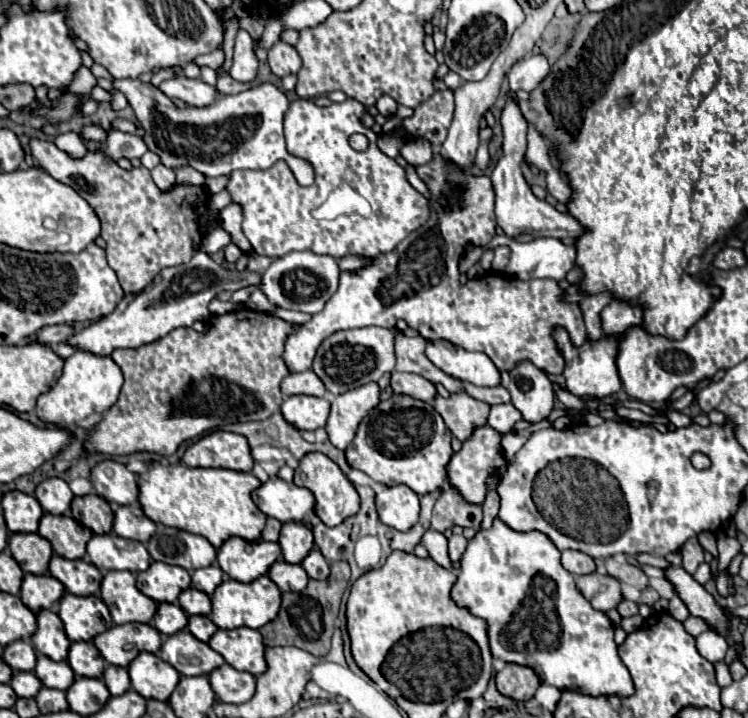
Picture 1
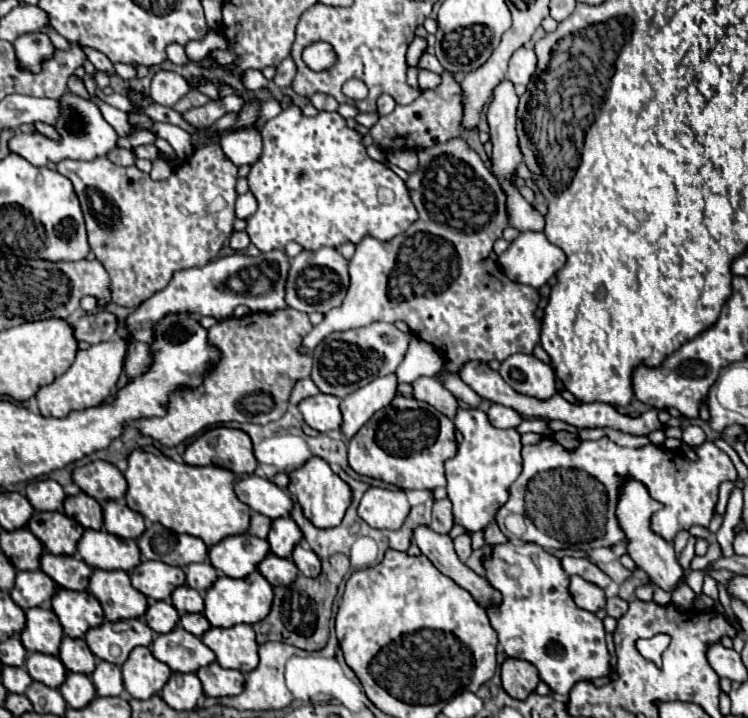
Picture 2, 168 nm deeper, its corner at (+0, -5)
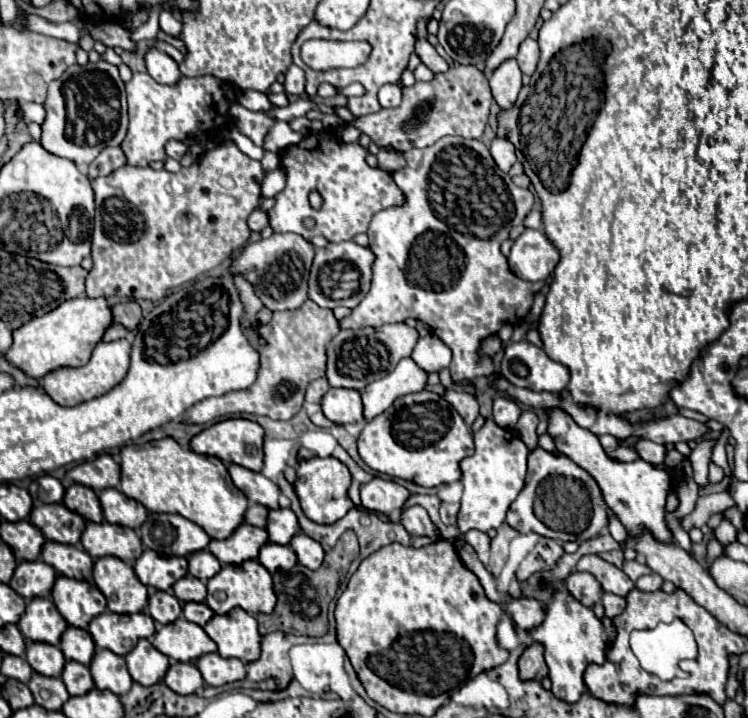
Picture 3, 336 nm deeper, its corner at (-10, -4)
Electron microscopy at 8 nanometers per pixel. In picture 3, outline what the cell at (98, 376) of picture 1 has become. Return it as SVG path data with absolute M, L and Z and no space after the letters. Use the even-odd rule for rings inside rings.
M127 339L99 343L87 365L77 367L77 369L57 369L57 371L51 371L49 375L45 375L43 389L57 405L63 405L63 407L75 407L79 403L101 397L101 395L109 393L115 385L119 385L123 381L123 377L127 375L129 353L131 353L131 343Z

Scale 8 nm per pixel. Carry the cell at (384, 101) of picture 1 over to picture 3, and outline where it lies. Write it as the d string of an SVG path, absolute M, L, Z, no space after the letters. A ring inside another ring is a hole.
M383 85L379 89L381 107L399 107L399 101L401 101L401 87L399 85Z

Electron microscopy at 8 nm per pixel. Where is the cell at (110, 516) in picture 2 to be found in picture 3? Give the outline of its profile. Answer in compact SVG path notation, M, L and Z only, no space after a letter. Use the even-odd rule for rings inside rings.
M105 489L99 495L99 501L103 507L103 517L109 523L139 529L139 525L143 525L143 521L147 519L147 509L139 501L129 499L117 489Z

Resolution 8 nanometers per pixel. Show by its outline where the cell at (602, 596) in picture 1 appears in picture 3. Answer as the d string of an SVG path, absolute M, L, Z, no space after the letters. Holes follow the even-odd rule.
M579 571L573 573L567 579L567 589L577 601L581 601L587 607L593 607L595 603L599 603L603 595L599 581L591 573L579 573Z

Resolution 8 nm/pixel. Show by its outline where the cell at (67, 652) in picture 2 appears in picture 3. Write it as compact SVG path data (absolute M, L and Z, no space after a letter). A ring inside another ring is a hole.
M67 627L67 631L61 637L61 651L67 659L89 665L91 657L95 657L95 641L85 629Z

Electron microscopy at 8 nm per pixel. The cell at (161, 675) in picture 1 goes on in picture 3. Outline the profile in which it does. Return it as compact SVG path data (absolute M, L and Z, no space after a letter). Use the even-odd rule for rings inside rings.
M141 639L133 651L125 655L125 661L133 681L141 685L155 685L155 681L161 681L169 669L169 659L147 639Z

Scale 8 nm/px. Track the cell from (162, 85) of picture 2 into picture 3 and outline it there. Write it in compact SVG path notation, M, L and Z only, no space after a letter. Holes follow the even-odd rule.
M149 49L145 63L147 63L147 73L161 85L177 85L179 79L183 77L179 73L179 65L159 49Z

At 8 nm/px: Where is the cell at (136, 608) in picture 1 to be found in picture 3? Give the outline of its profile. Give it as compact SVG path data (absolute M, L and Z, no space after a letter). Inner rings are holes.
M117 557L97 559L93 579L113 613L139 613L147 605L147 587L135 577L133 567Z

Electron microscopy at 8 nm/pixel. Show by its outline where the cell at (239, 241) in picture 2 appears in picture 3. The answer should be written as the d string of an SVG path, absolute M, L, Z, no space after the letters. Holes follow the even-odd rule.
M255 209L255 211L249 215L247 223L249 223L249 229L251 229L251 231L261 231L263 227L269 225L269 219L267 219L267 213L265 213L265 211Z

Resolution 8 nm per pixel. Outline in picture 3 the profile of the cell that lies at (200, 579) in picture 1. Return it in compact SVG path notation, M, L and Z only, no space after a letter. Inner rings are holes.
M209 549L189 555L187 561L189 561L189 573L193 577L201 579L203 583L207 583L213 575L217 575L221 571L221 563L217 561L217 557Z

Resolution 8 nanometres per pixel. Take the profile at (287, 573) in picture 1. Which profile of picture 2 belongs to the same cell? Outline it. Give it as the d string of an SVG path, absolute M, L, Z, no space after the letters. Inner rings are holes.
M269 552L257 564L257 570L265 576L265 580L271 586L289 586L289 582L293 582L293 578L297 578L297 574L299 574L297 566L289 558L281 558L273 552Z

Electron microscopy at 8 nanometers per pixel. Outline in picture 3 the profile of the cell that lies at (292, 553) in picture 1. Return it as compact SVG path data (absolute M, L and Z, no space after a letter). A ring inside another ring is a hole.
M291 509L269 511L269 523L267 523L269 541L273 541L277 545L289 545L291 537L297 533L297 529L299 529L299 523Z

